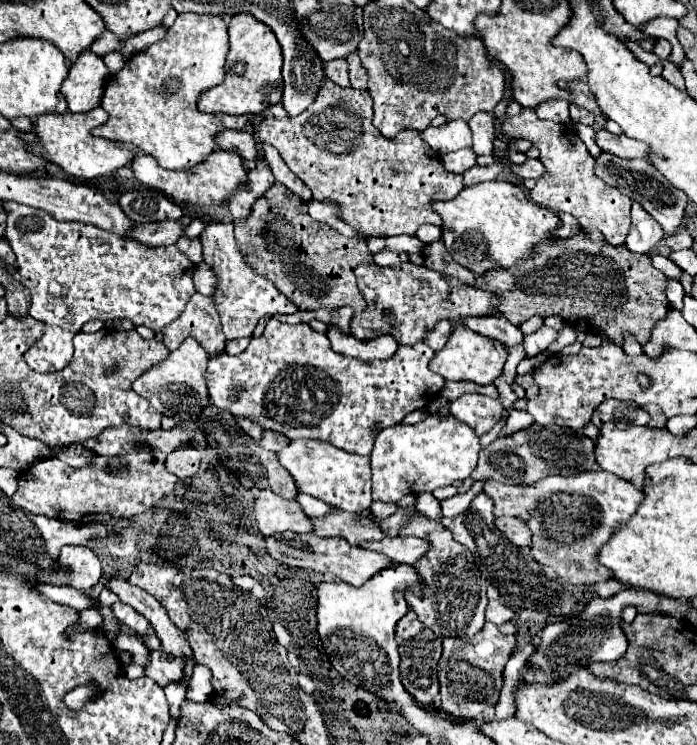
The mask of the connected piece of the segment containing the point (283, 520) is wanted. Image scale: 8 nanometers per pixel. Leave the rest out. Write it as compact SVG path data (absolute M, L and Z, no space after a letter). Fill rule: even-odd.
M261 489L255 499L255 523L263 535L275 535L281 531L313 531L309 527L309 517L295 499L283 499L269 489Z

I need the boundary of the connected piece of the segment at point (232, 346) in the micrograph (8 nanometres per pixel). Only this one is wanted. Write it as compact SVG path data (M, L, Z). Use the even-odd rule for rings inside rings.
M245 337L245 339L233 339L233 341L227 341L227 343L225 343L225 353L229 353L229 355L235 355L235 353L241 353L241 351L245 351L245 347L249 345L249 341L251 341L251 337Z

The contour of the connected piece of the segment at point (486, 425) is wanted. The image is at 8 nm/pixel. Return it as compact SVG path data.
M477 393L457 397L449 403L449 411L463 423L469 423L477 431L477 435L487 433L503 415L499 399L491 399Z

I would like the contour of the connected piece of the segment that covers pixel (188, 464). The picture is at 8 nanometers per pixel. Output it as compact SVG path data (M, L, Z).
M179 447L177 451L171 451L165 459L165 467L177 475L179 479L187 479L187 477L193 477L197 471L199 471L199 451L195 447Z

